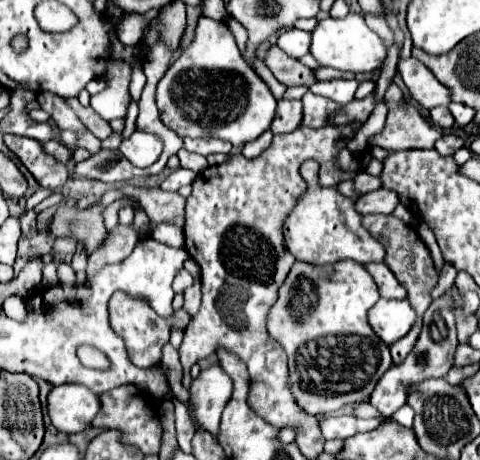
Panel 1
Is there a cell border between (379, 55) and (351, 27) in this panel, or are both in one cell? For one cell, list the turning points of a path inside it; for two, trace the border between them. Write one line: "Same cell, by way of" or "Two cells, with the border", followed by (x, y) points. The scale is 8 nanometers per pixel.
Same cell, by way of (363, 44)

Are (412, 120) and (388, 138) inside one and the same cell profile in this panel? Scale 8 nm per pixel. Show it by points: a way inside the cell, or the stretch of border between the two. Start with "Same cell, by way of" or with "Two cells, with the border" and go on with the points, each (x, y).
Same cell, by way of (406, 136)

